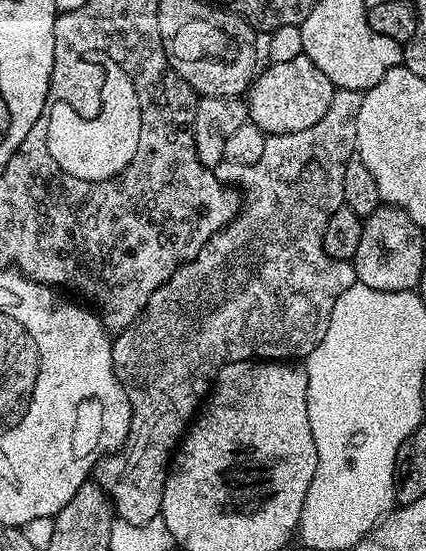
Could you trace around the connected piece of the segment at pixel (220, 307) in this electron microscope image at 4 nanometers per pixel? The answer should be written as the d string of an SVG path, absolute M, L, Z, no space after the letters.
M337 88L330 98L330 110L310 126L310 130L298 130L294 134L282 134L281 136L268 136L266 150L262 150L262 158L250 166L241 164L223 163L216 167L215 174L222 183L235 186L242 193L240 212L232 223L214 233L210 242L193 260L182 265L163 286L154 292L150 302L141 310L140 316L124 332L119 333L112 341L112 357L114 358L114 374L118 382L124 388L126 398L132 407L132 421L128 437L122 451L115 458L103 461L102 466L97 467L94 472L98 481L111 500L115 509L115 515L121 520L131 524L148 524L157 519L162 506L162 490L168 477L168 466L172 463L173 455L184 435L190 427L190 421L197 415L198 409L203 405L207 395L212 391L213 383L220 368L234 362L243 360L274 360L277 362L296 362L306 358L322 342L326 334L326 326L330 322L330 314L334 310L334 302L350 290L358 281L356 279L355 267L347 260L331 260L324 249L324 231L326 222L330 222L330 214L334 210L345 207L343 200L343 178L347 163L350 162L356 152L356 127L358 126L358 110L362 106L362 95L354 89Z

